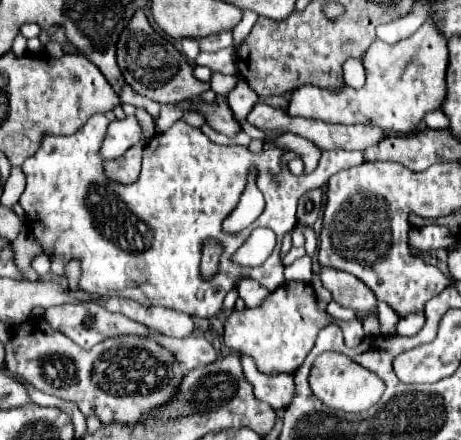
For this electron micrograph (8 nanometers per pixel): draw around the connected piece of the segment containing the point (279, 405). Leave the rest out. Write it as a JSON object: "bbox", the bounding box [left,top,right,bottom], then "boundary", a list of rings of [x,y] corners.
{"bbox":[240,357,296,409],"boundary":[[[240,357],[240,359],[242,359],[244,375],[252,383],[254,395],[260,401],[268,403],[274,409],[284,409],[290,405],[290,401],[294,399],[294,393],[296,393],[294,373],[264,375],[264,373],[258,373],[258,369],[254,367],[254,361],[250,357]]]}

